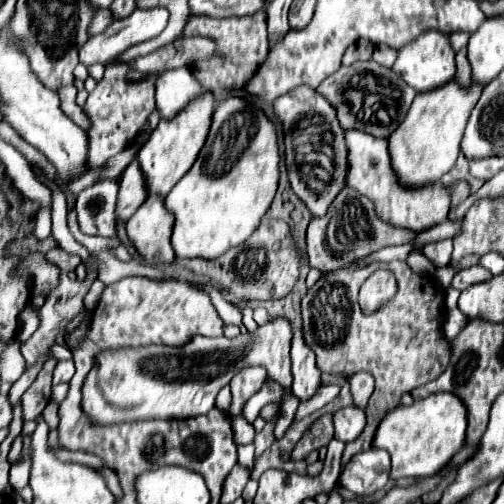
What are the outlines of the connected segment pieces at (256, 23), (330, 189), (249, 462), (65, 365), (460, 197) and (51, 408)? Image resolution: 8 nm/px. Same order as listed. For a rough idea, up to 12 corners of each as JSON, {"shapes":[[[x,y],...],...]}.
{"shapes":[[[193,16],[185,36],[215,40],[193,64],[203,90],[241,90],[267,60],[267,16]],[[309,86],[273,106],[291,188],[325,216],[349,168],[335,108]],[[253,444],[239,446],[239,464],[253,470]],[[73,360],[59,362],[53,384],[73,378]],[[465,182],[451,186],[453,206],[461,204],[469,196]],[[49,402],[43,418],[51,430],[59,426],[57,402]]]}

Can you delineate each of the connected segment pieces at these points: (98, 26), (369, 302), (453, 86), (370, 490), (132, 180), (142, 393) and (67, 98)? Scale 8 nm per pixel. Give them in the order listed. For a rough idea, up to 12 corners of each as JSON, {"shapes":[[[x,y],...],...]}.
{"shapes":[[[109,8],[95,12],[89,38],[103,32],[111,22]],[[377,270],[361,286],[359,306],[373,314],[397,284],[389,270]],[[485,84],[417,94],[389,136],[405,186],[439,182]],[[373,448],[351,458],[341,486],[369,496],[389,482],[389,454]],[[133,160],[119,178],[117,216],[127,220],[149,190]],[[291,324],[99,354],[97,424],[207,414],[249,366],[291,388]],[[75,86],[57,90],[61,108],[77,126],[89,126],[83,110],[75,104]]]}

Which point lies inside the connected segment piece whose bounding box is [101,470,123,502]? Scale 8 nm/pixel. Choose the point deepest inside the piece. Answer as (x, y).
(111, 478)

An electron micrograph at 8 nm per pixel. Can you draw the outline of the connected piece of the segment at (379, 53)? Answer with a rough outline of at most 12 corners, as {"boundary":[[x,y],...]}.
{"boundary":[[377,46],[373,60],[391,66],[397,52],[389,46]]}

